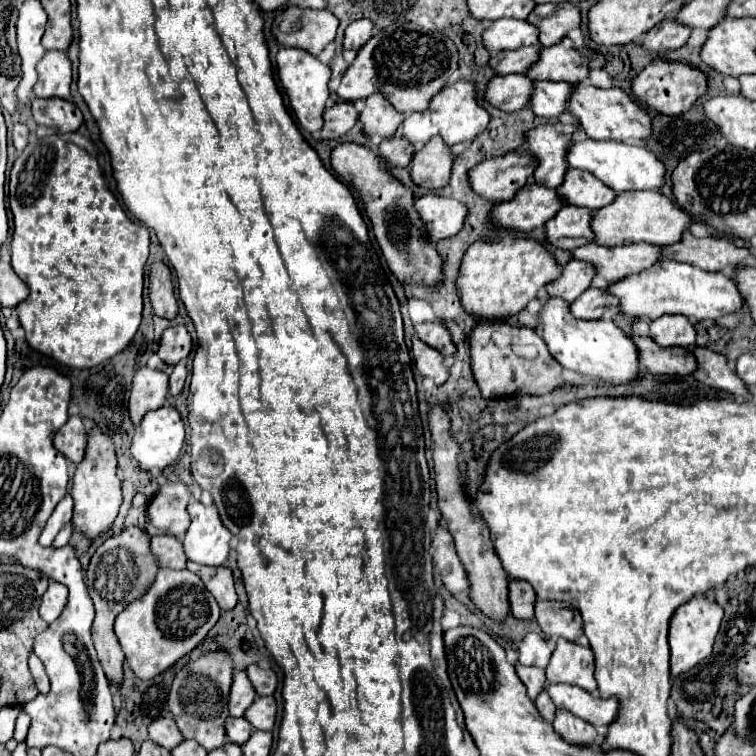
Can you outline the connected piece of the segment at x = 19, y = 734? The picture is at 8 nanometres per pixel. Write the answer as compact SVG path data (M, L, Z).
M21 711L19 713L19 717L17 717L17 725L15 725L15 739L17 741L23 741L25 739L25 735L27 735L27 731L29 731L29 715L25 713L25 711Z

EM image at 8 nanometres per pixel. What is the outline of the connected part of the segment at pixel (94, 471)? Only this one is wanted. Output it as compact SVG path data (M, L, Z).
M93 429L89 435L85 459L77 465L73 473L73 487L71 487L71 497L75 503L71 525L73 531L83 533L87 539L97 539L103 531L107 531L119 513L121 481L117 479L115 471L117 471L117 457L115 457L113 439L107 437L103 431Z

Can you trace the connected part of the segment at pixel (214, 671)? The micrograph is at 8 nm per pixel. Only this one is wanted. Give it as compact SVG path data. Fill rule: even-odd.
M207 653L187 663L177 671L173 687L169 691L169 711L185 739L193 739L207 751L225 745L225 719L229 717L229 685L233 683L231 657L227 653Z

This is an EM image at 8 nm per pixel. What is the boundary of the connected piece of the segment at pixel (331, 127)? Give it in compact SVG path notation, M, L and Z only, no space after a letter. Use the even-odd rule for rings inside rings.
M337 101L325 109L325 125L321 129L323 139L339 139L357 123L357 111L349 101Z

